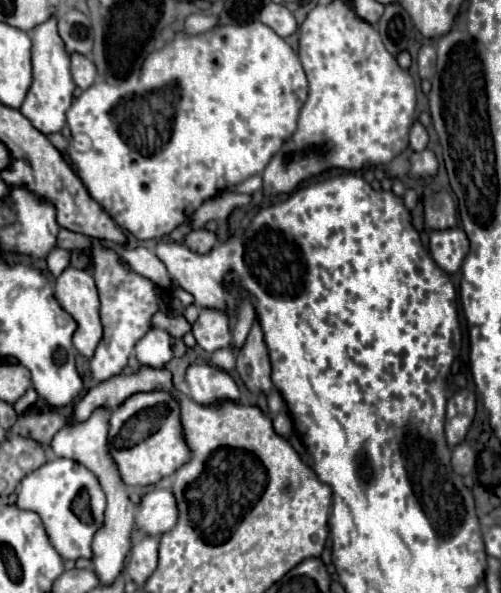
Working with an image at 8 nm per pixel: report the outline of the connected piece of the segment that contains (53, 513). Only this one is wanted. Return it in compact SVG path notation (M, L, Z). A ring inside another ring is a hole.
M51 459L45 465L41 465L39 469L35 469L33 473L29 473L17 487L17 507L19 509L29 509L41 515L47 535L51 539L51 545L65 557L65 559L73 559L77 561L79 557L85 559L93 559L93 549L91 549L91 541L93 535L101 529L103 525L103 513L105 513L105 493L97 481L97 477L85 467L79 465L77 461L71 459ZM85 489L89 493L89 507L91 507L91 515L93 515L93 523L83 523L73 511L71 511L71 503L73 499L79 495L79 491Z

